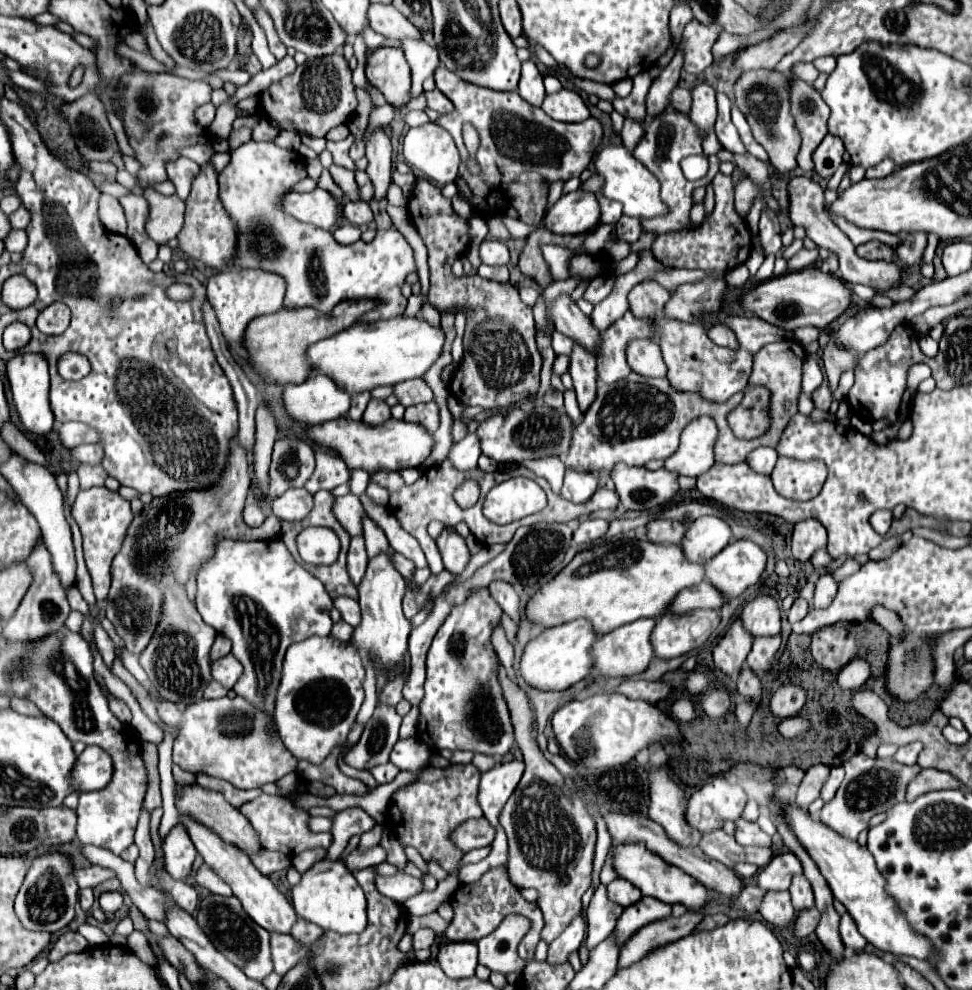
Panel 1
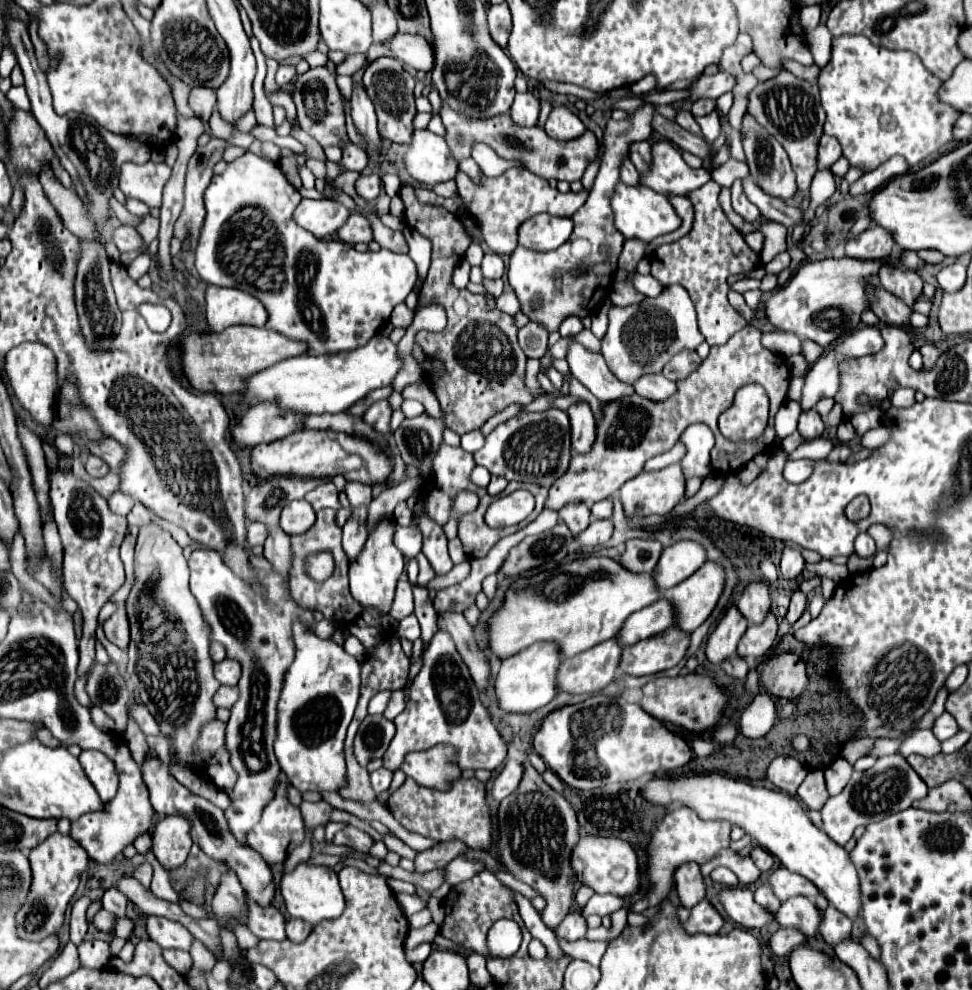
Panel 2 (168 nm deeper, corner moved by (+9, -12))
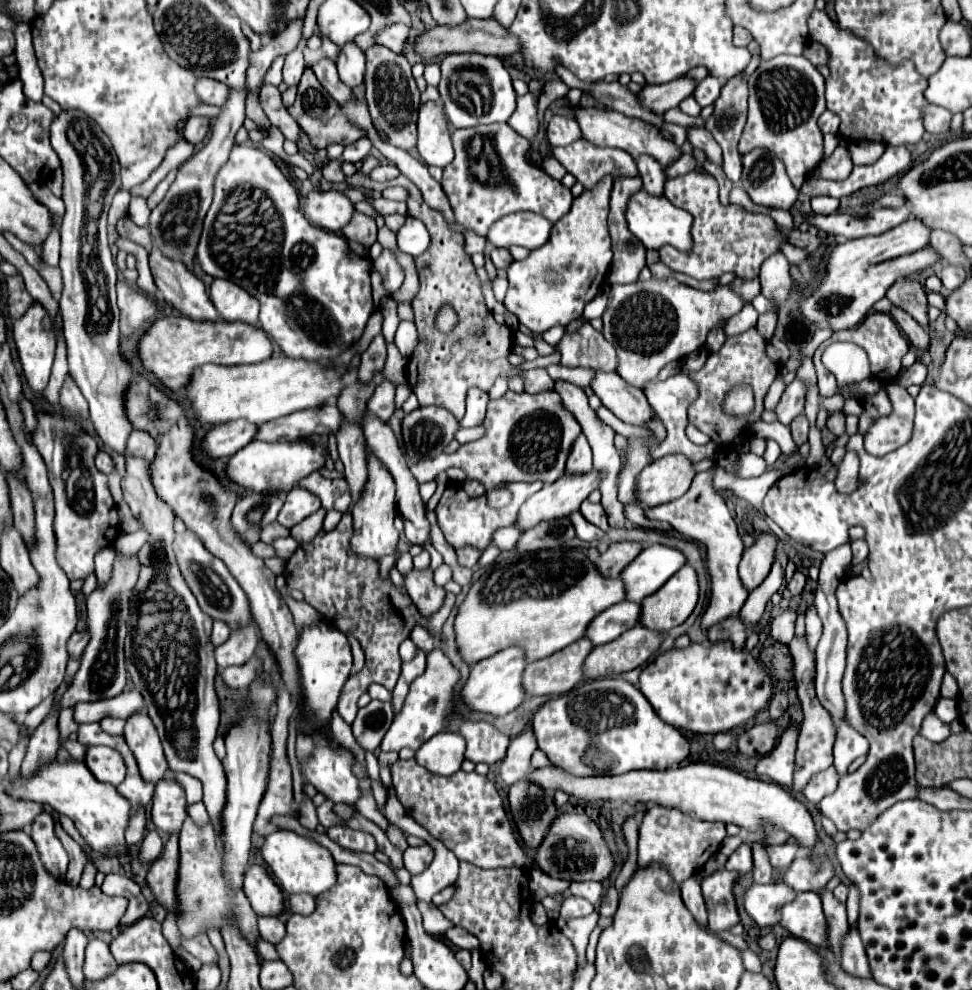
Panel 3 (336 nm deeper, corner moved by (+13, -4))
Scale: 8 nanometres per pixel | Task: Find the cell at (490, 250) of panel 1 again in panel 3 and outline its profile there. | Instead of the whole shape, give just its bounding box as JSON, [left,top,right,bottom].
[487,248,513,270]

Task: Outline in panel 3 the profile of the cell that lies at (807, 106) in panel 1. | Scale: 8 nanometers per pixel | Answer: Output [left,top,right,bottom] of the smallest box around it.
[739,56,825,188]

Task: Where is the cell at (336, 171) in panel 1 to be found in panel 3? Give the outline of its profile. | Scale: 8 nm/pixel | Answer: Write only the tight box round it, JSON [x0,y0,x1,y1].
[375,248,403,294]

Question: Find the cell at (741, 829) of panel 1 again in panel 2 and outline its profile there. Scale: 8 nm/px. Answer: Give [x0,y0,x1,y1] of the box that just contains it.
[751,848,775,872]

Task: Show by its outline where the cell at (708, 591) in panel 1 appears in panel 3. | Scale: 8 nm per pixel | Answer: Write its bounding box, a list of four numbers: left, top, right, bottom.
[587,600,641,646]

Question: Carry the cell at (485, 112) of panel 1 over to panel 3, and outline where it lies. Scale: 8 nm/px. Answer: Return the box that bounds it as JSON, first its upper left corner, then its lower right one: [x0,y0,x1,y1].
[551,138,637,188]

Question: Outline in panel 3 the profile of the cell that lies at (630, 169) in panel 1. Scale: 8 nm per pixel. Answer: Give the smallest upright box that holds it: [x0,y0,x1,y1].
[625,190,691,250]

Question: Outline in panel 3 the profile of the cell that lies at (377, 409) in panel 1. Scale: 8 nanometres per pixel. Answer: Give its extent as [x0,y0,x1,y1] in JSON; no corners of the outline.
[367,382,395,422]

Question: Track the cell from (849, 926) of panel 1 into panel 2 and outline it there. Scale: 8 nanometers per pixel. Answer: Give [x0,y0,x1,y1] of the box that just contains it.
[819,904,851,946]

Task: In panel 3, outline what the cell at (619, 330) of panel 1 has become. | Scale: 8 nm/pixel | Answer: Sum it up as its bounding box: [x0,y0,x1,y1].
[603,278,743,388]

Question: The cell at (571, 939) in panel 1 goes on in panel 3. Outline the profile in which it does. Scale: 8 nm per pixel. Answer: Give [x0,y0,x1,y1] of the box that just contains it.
[561,896,593,920]

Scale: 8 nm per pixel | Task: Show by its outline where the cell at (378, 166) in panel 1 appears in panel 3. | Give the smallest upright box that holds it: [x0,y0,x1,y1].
[337,42,365,88]

